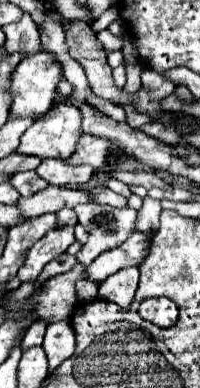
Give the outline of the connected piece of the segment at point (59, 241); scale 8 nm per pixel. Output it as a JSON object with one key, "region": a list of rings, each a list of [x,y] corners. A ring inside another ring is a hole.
{"region":[[[67,226],[63,230],[47,232],[47,236],[37,240],[31,246],[31,250],[27,252],[27,260],[21,266],[17,278],[21,282],[35,282],[37,276],[41,274],[41,270],[45,268],[45,264],[51,262],[53,258],[57,258],[59,254],[63,254],[73,242],[75,242],[75,234],[73,234],[71,226]]]}

